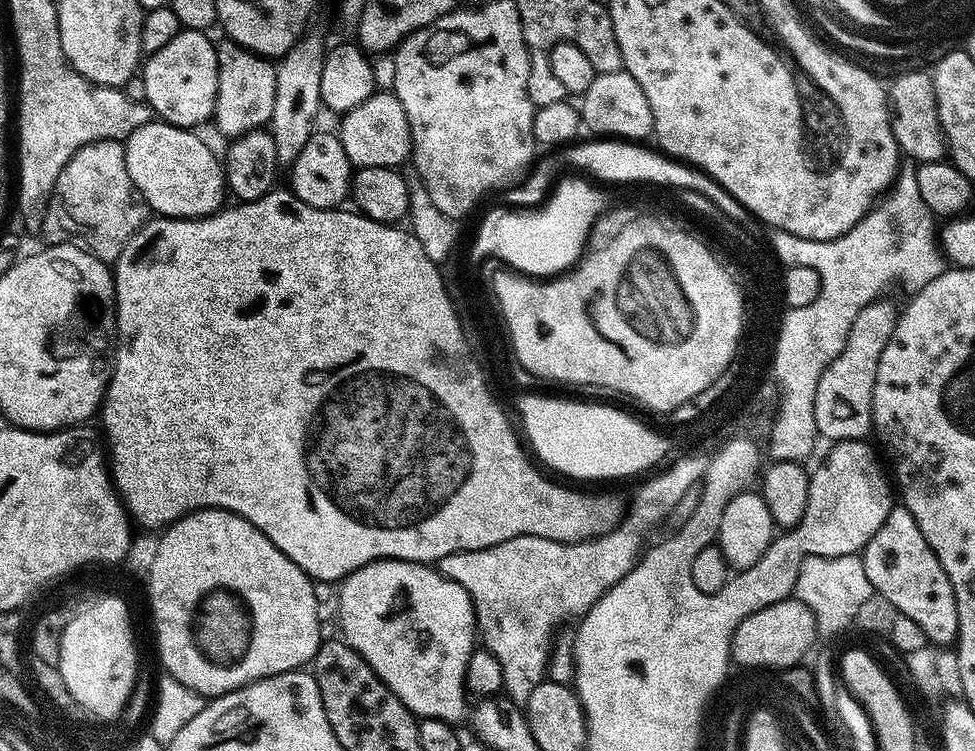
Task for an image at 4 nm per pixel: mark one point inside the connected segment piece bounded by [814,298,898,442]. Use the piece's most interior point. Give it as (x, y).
(843, 406)

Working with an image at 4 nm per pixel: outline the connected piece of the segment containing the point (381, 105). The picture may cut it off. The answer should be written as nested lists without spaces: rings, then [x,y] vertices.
[[[377,90],[372,93],[362,106],[354,106],[354,110],[343,113],[339,117],[338,135],[342,142],[342,150],[346,150],[346,158],[356,168],[366,166],[382,166],[399,169],[403,160],[407,161],[412,154],[412,135],[410,122],[406,118],[406,110],[402,110],[402,102],[398,102],[395,92]]]

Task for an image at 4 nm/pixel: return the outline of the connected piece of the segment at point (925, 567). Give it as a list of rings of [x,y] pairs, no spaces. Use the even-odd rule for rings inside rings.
[[[893,506],[886,522],[878,526],[878,534],[874,534],[874,538],[870,538],[870,542],[864,547],[862,559],[866,578],[870,578],[875,595],[886,598],[899,615],[918,622],[918,626],[922,626],[922,634],[926,634],[933,645],[948,646],[955,641],[958,634],[958,606],[954,590],[950,586],[950,578],[946,578],[946,570],[942,570],[942,562],[938,562],[934,550],[930,550],[930,542],[926,542],[918,522],[914,522],[914,514],[910,514],[903,506]]]

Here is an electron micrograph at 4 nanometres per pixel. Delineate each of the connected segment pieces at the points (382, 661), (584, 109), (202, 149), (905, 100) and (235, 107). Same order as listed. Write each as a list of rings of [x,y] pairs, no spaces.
[[[375,560],[358,570],[354,570],[349,576],[339,581],[340,597],[336,604],[340,607],[340,632],[345,644],[349,644],[353,650],[360,653],[360,656],[372,667],[374,674],[378,674],[381,682],[403,702],[412,715],[425,720],[444,720],[446,723],[456,726],[459,720],[467,714],[467,704],[470,697],[464,687],[466,678],[466,662],[470,662],[470,654],[478,644],[478,625],[476,623],[476,611],[472,605],[470,594],[458,582],[446,578],[435,567],[426,564],[415,564],[405,560]]]
[[[626,71],[601,72],[590,82],[590,90],[579,97],[578,107],[583,127],[600,138],[623,138],[628,142],[644,142],[653,135],[652,111],[642,86]]]
[[[151,120],[143,123],[137,130],[132,131],[124,141],[126,168],[130,180],[149,209],[165,219],[196,219],[210,216],[220,210],[223,198],[226,197],[226,181],[224,169],[218,156],[198,136],[193,129],[174,127],[161,120]]]
[[[931,71],[904,72],[892,85],[887,85],[886,91],[890,130],[894,130],[894,138],[901,153],[917,165],[943,161],[946,156],[946,141],[938,118],[938,102]]]
[[[227,38],[216,44],[218,94],[214,102],[214,125],[227,138],[235,138],[272,123],[276,97],[276,64],[269,57],[246,50]]]

